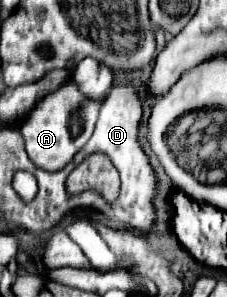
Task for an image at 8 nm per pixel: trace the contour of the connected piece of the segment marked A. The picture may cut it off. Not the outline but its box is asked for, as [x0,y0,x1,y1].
[20,78,104,172]

